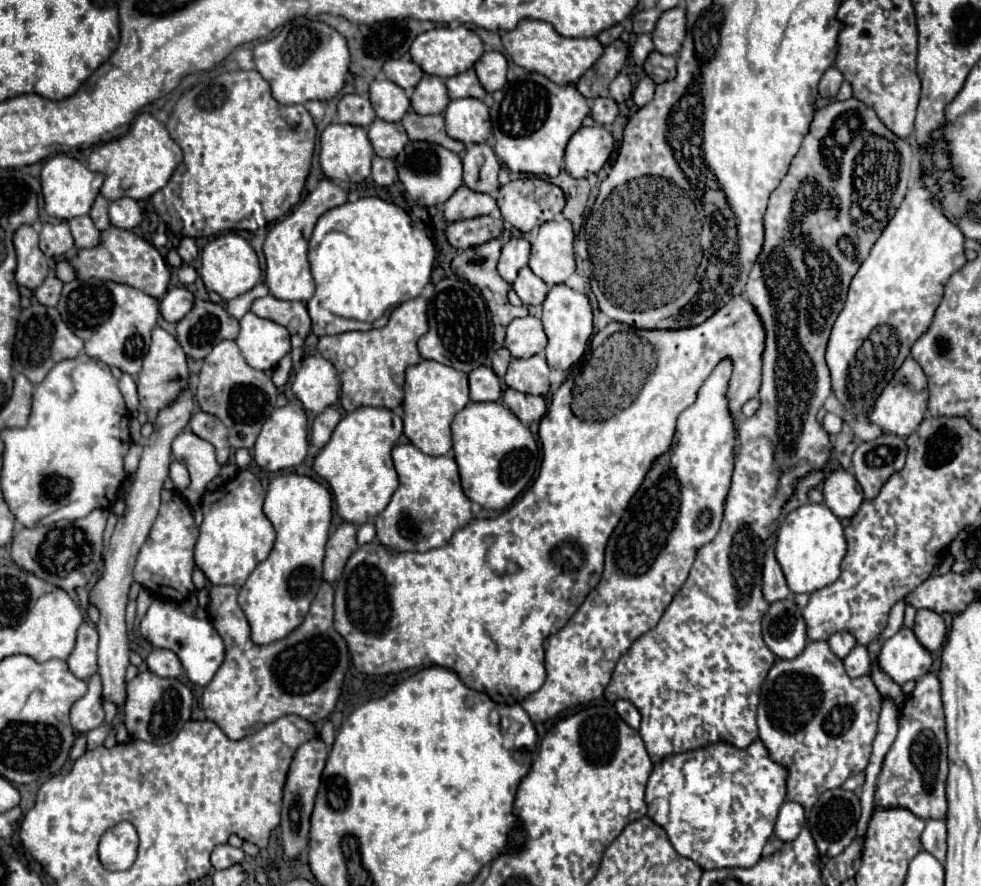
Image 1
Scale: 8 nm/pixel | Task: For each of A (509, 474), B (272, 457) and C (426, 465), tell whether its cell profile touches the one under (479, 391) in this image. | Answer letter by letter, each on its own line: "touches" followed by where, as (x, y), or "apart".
A: touches (485, 401)
B: apart
C: apart

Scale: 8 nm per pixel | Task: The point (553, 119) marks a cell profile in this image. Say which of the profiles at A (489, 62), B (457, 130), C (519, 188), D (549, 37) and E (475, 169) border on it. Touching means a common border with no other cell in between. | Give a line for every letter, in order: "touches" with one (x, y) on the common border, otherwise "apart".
A: touches (499, 89)
B: touches (490, 120)
C: touches (537, 176)
D: touches (550, 80)
E: touches (496, 154)

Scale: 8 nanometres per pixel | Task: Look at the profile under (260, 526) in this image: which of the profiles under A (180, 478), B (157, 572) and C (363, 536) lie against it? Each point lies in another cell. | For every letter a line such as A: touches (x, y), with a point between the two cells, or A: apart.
A: apart
B: touches (194, 546)
C: apart

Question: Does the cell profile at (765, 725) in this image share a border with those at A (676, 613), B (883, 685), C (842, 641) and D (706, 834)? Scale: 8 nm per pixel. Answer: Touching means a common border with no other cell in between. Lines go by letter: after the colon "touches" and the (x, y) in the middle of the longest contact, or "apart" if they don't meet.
A: touches (759, 699)
B: touches (876, 686)
C: touches (834, 653)
D: touches (776, 763)

